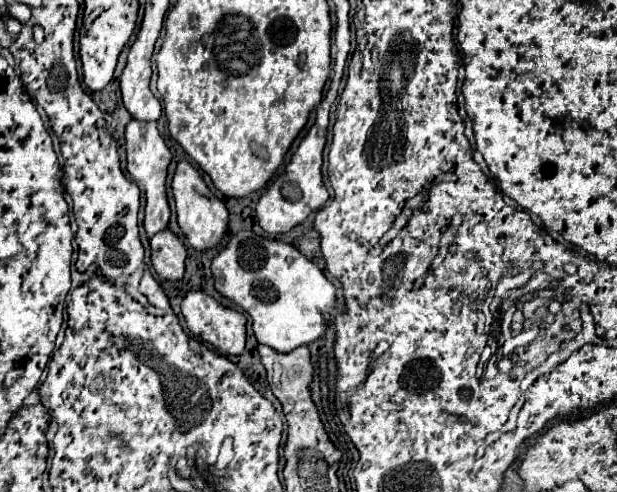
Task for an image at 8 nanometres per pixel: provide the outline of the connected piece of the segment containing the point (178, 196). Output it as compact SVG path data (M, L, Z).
M180 160L172 178L172 192L176 200L176 214L178 214L178 226L182 228L184 236L196 250L208 250L216 246L222 240L222 234L228 230L228 210L226 206L212 194L212 190L206 186L198 170L188 162Z

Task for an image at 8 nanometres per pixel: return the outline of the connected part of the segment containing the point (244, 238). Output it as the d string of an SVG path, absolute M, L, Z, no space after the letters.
M240 230L232 234L226 246L212 258L210 270L214 278L214 288L224 298L242 306L250 314L252 330L258 344L266 344L278 352L290 352L302 344L318 340L324 334L328 320L334 318L334 284L322 274L322 270L314 262L302 256L292 244L286 244L282 240L258 240L252 230Z

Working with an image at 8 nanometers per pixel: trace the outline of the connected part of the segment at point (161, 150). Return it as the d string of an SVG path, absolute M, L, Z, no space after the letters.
M132 118L132 122L128 122L124 130L124 136L126 136L126 170L132 176L132 180L140 184L140 188L144 188L146 192L144 230L148 236L154 236L156 232L168 226L168 218L170 218L170 206L166 200L166 170L172 160L172 154L164 144L162 136L158 134L156 122L142 122Z

